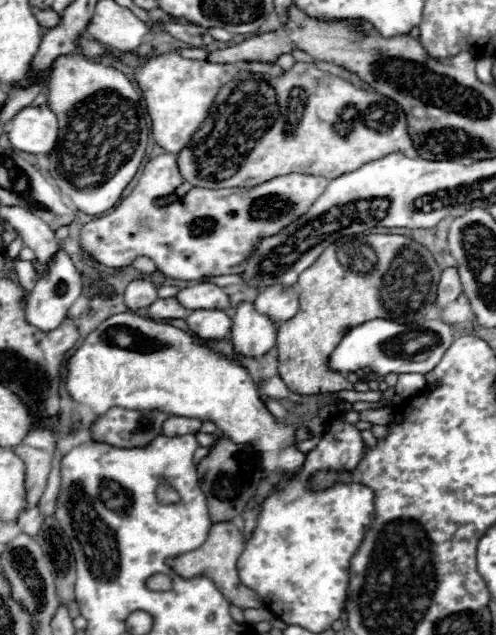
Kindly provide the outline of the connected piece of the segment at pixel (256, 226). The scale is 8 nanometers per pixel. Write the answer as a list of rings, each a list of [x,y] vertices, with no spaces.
[[[174,154],[152,158],[144,166],[130,196],[120,200],[106,216],[84,224],[80,232],[82,248],[98,262],[112,268],[128,266],[136,256],[148,256],[164,276],[176,280],[240,274],[244,260],[252,254],[256,244],[302,216],[328,186],[328,180],[320,176],[286,174],[248,190],[192,188],[184,198],[160,208],[164,210],[162,222],[162,214],[156,214],[158,208],[152,208],[152,202],[172,194],[182,182]]]

